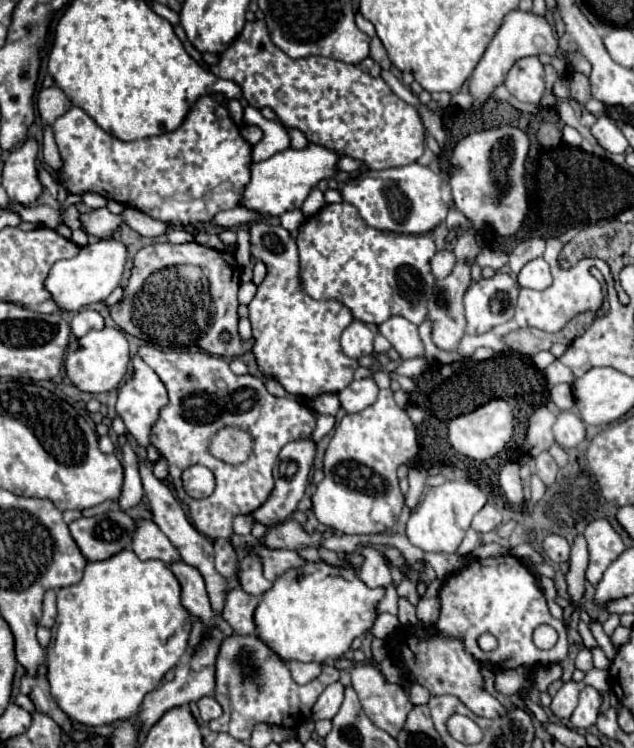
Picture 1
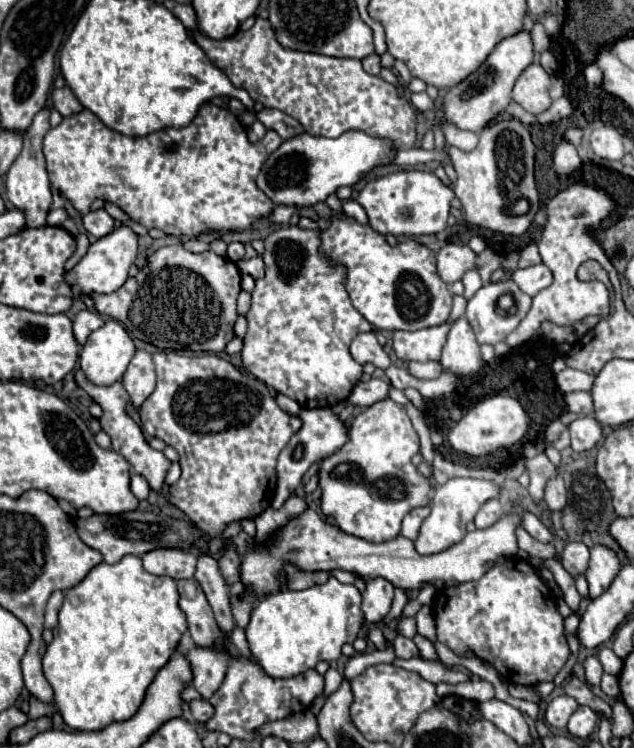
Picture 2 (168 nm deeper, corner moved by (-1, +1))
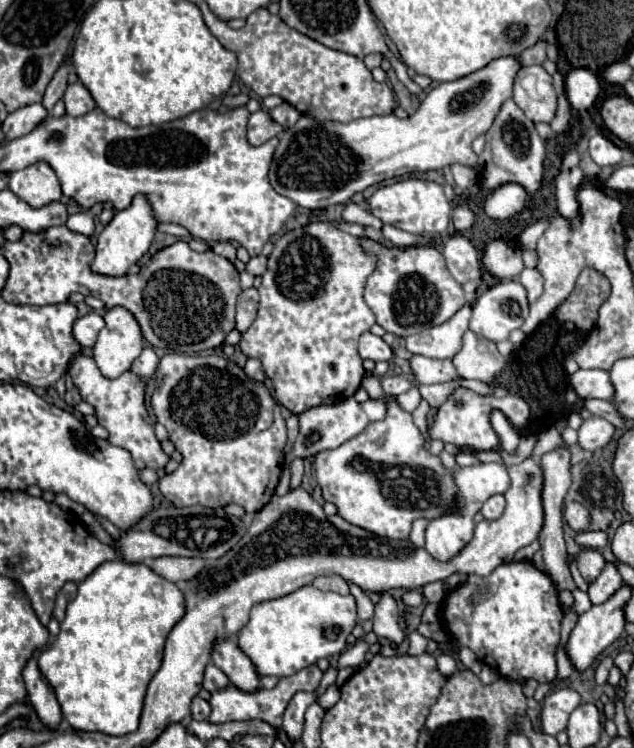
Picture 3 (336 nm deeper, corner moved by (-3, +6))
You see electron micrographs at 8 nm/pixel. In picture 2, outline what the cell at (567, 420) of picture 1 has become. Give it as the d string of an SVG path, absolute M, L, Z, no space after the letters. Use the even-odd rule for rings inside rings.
M583 416L573 420L569 424L569 432L571 432L571 448L575 452L591 450L603 436L603 428L593 416Z

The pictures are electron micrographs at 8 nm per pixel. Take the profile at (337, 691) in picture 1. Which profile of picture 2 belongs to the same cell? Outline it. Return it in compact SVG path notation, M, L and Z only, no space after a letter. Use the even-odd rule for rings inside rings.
M329 668L325 672L325 696L331 696L339 688L341 682L343 682L343 676L335 668Z

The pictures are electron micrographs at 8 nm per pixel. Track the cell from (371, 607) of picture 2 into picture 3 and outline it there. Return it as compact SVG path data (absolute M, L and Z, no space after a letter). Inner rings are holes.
M381 593L379 601L375 605L375 615L373 615L373 631L381 637L387 639L395 645L401 645L405 641L405 633L397 625L399 617L399 607L397 601L389 593Z

